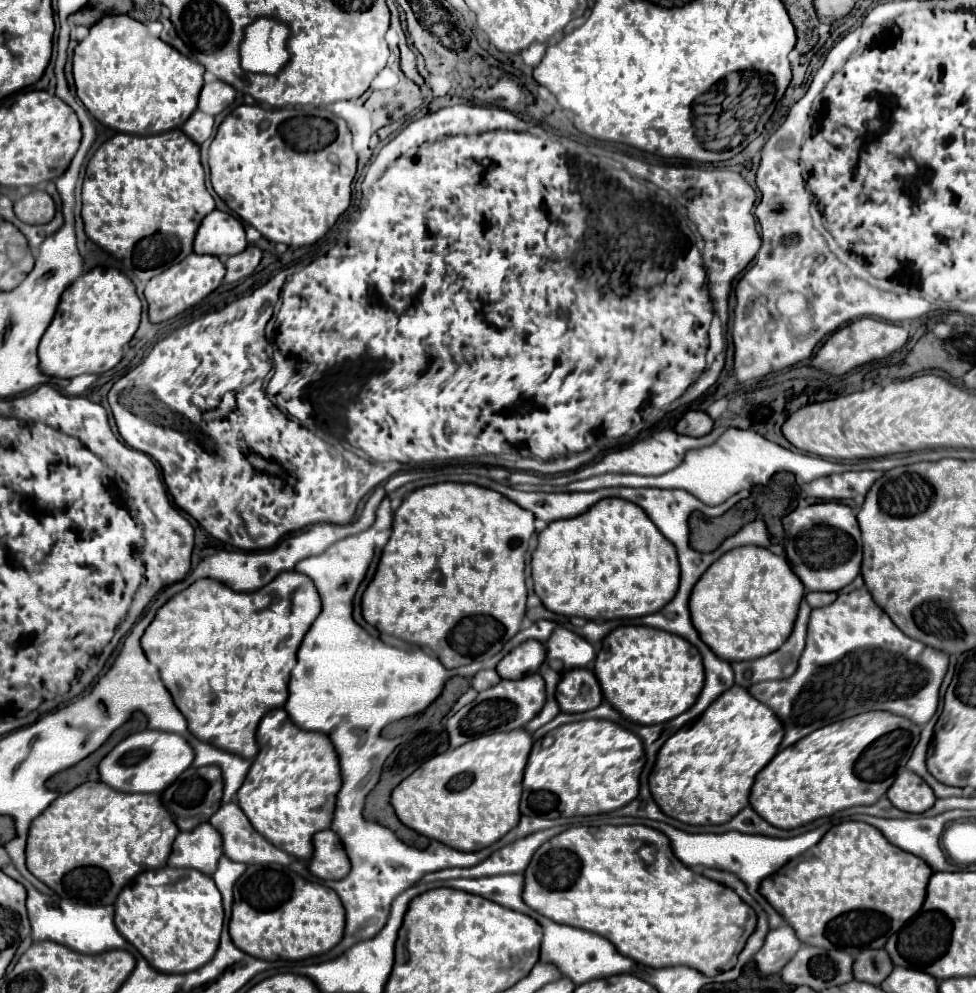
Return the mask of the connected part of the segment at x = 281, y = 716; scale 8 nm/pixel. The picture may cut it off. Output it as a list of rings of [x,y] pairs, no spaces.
[[[273,708],[263,716],[263,720],[259,722],[259,730],[257,730],[257,744],[259,744],[259,754],[255,756],[251,770],[249,770],[243,786],[237,792],[237,804],[249,818],[251,826],[263,838],[267,838],[273,846],[277,846],[297,858],[309,860],[313,854],[311,838],[315,832],[331,826],[335,798],[341,788],[339,758],[335,754],[335,748],[333,748],[331,740],[327,738],[327,734],[299,730],[289,720],[289,716],[283,708]]]

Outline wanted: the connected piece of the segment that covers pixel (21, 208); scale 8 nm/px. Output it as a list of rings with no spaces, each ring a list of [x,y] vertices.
[[[35,190],[19,198],[13,204],[13,210],[21,222],[27,224],[47,224],[55,214],[55,204],[47,192]]]

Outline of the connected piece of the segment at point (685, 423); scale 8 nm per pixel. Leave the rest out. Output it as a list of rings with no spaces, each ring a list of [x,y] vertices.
[[[699,410],[685,412],[679,422],[675,424],[677,434],[689,434],[689,436],[705,436],[713,430],[713,420]]]

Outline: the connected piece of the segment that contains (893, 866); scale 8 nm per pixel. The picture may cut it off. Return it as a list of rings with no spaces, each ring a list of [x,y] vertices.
[[[851,820],[851,822],[841,822],[841,824],[833,826],[833,828],[821,838],[821,842],[817,842],[817,846],[813,846],[813,848],[807,850],[805,854],[801,854],[801,856],[789,860],[781,870],[777,870],[777,874],[765,878],[765,882],[761,882],[759,894],[783,916],[783,920],[795,930],[797,938],[799,938],[803,944],[821,946],[821,948],[825,948],[825,950],[839,948],[839,950],[845,950],[845,952],[849,952],[849,954],[855,956],[855,954],[857,954],[859,950],[863,950],[863,948],[883,948],[885,942],[887,942],[887,938],[889,938],[889,934],[895,934],[897,930],[901,930],[901,928],[921,910],[921,904],[923,904],[925,894],[927,894],[927,882],[929,882],[931,874],[933,874],[933,870],[931,870],[921,858],[917,858],[917,856],[913,856],[913,854],[909,854],[909,852],[903,852],[901,848],[897,848],[897,846],[885,842],[885,836],[881,836],[881,832],[879,832],[877,828],[873,828],[873,826],[865,824],[865,822],[853,822],[853,820]]]

